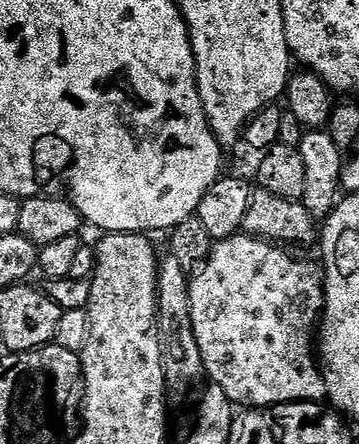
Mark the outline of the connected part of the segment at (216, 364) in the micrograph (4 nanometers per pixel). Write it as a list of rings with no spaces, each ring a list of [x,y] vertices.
[[[239,235],[217,242],[210,257],[197,270],[198,274],[190,277],[190,318],[193,320],[194,334],[198,343],[198,354],[202,356],[202,364],[206,375],[219,385],[221,392],[229,397],[231,402],[242,404],[242,407],[273,407],[289,401],[321,401],[327,400],[326,378],[320,368],[316,356],[316,334],[326,308],[326,286],[324,273],[317,260],[309,261],[306,257],[297,257],[297,252],[277,243],[260,241],[257,237]]]

